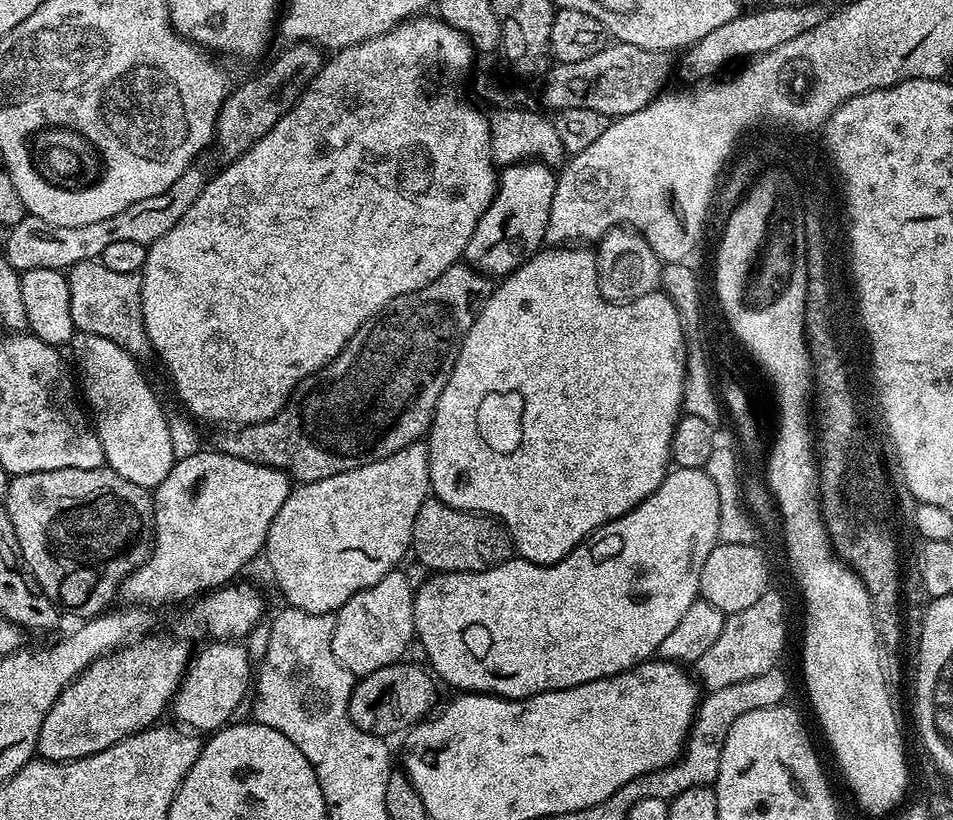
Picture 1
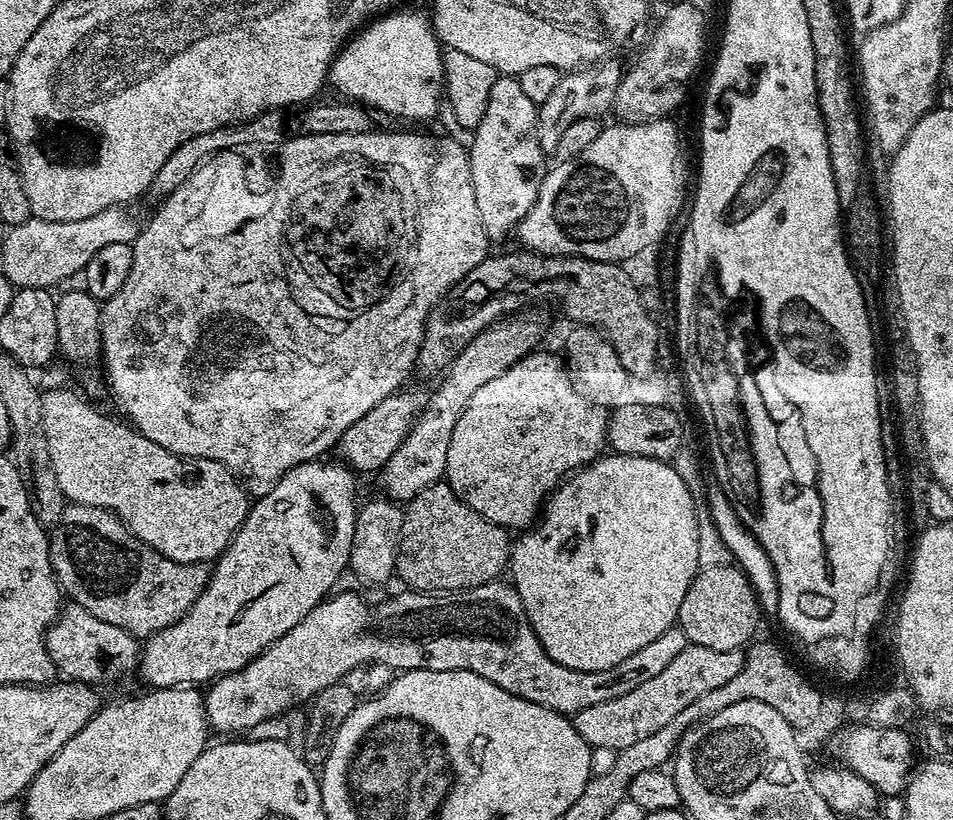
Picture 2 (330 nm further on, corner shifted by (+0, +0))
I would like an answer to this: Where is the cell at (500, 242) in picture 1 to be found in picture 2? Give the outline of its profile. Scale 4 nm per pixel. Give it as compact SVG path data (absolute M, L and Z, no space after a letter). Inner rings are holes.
M497 75L496 81L490 86L490 98L486 102L486 110L482 114L480 125L474 130L473 136L476 137L468 148L474 198L478 198L478 218L482 218L482 226L489 241L496 242L511 228L513 231L538 198L540 182L546 171L546 163L544 164L546 153L540 149L540 141L532 133L537 111L538 105L530 102L530 98L526 98L526 93L522 91L520 81L515 75Z

